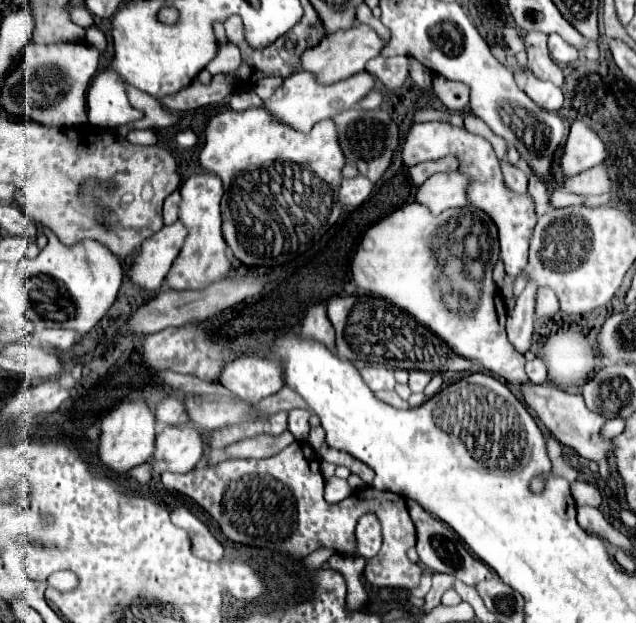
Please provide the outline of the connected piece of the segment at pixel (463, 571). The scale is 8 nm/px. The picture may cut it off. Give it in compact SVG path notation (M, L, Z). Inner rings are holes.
M407 501L407 507L409 507L411 521L415 525L415 531L417 531L417 553L419 553L419 559L425 567L429 567L433 573L451 573L467 585L477 585L479 581L491 579L491 569L481 559L477 559L475 555L469 553L467 545L461 541L461 537L447 523L429 515L415 501Z

